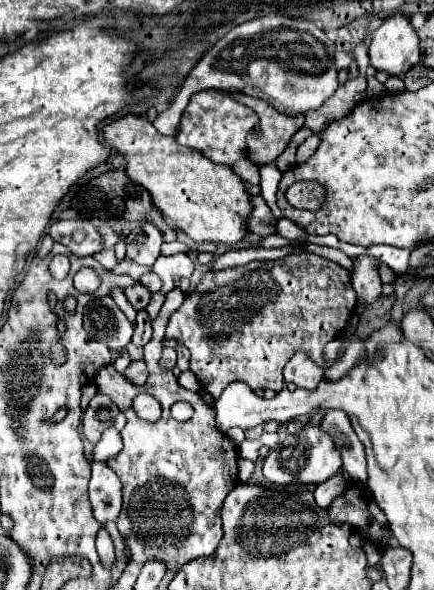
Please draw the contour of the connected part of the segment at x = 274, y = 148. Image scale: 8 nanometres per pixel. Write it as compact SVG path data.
M238 92L229 93L235 100L240 100L246 106L250 106L260 122L260 130L252 129L246 138L246 150L248 150L248 160L262 166L268 162L274 162L288 146L292 136L304 126L304 116L286 116L276 112L268 102L262 102L260 98L250 98Z

